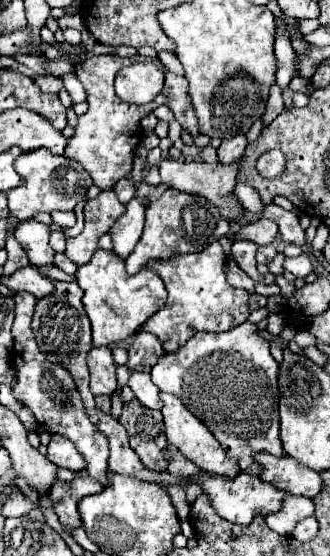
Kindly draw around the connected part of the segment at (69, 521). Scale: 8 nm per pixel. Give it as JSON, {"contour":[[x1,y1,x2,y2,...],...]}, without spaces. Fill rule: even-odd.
{"contour":[[74,478,72,482,54,482,54,488,50,488,50,496,54,502,54,512,58,514,60,522,68,528,78,528,80,524,80,514,76,510,76,504,80,502,80,498,88,496,88,494,98,494,102,492,102,484,98,484,96,480,86,478]]}

